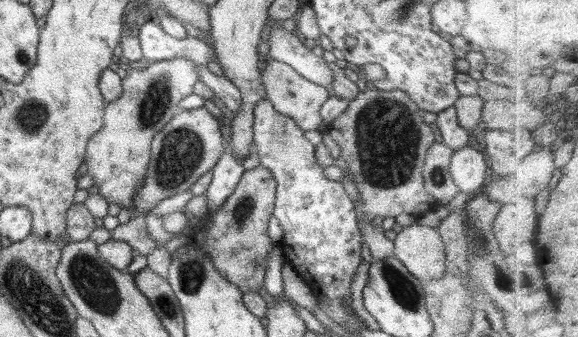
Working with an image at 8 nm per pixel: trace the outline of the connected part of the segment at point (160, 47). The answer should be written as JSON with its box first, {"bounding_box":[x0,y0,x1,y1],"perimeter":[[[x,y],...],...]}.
{"bounding_box":[138,17,220,65],"perimeter":[[[151,17],[140,26],[138,42],[144,58],[151,63],[172,58],[186,58],[196,65],[206,65],[209,61],[220,64],[210,44],[190,36],[184,39],[170,36]]]}

